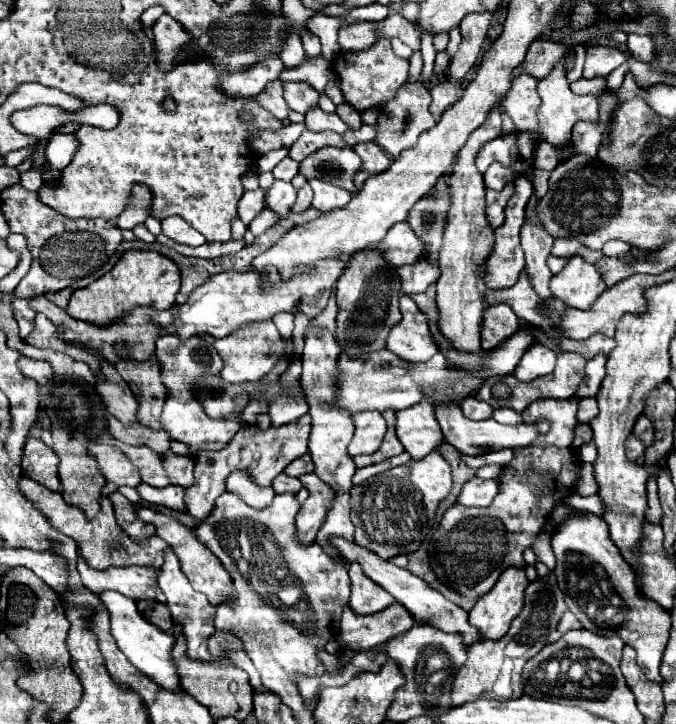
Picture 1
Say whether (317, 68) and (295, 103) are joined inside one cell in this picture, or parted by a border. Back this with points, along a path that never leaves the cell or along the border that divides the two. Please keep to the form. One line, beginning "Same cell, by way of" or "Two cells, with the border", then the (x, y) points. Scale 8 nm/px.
Two cells, with the border (284, 83), (298, 82), (309, 84), (309, 86), (313, 87), (318, 92), (318, 95), (320, 95)

